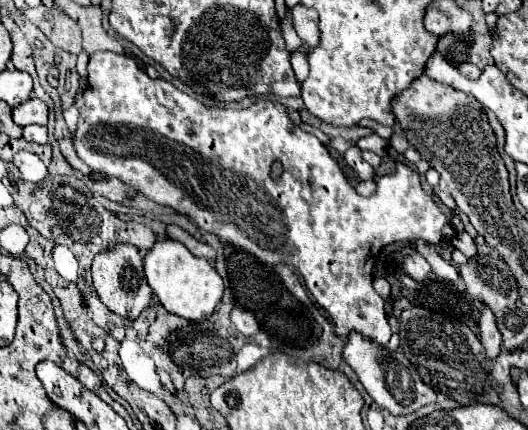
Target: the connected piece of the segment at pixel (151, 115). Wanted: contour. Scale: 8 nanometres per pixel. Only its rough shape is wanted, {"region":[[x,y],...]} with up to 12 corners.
{"region":[[96,52],[78,158],[386,346],[374,248],[442,242],[406,164],[362,198],[280,102]]}

